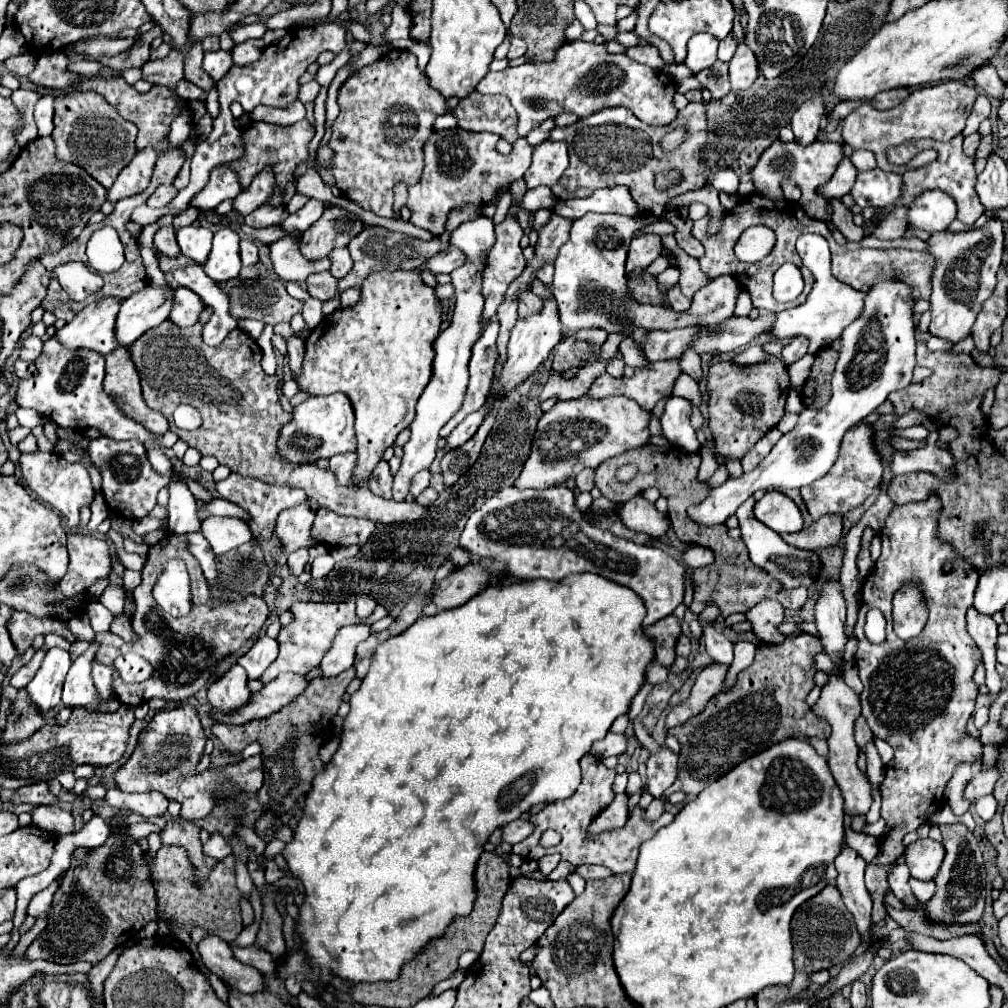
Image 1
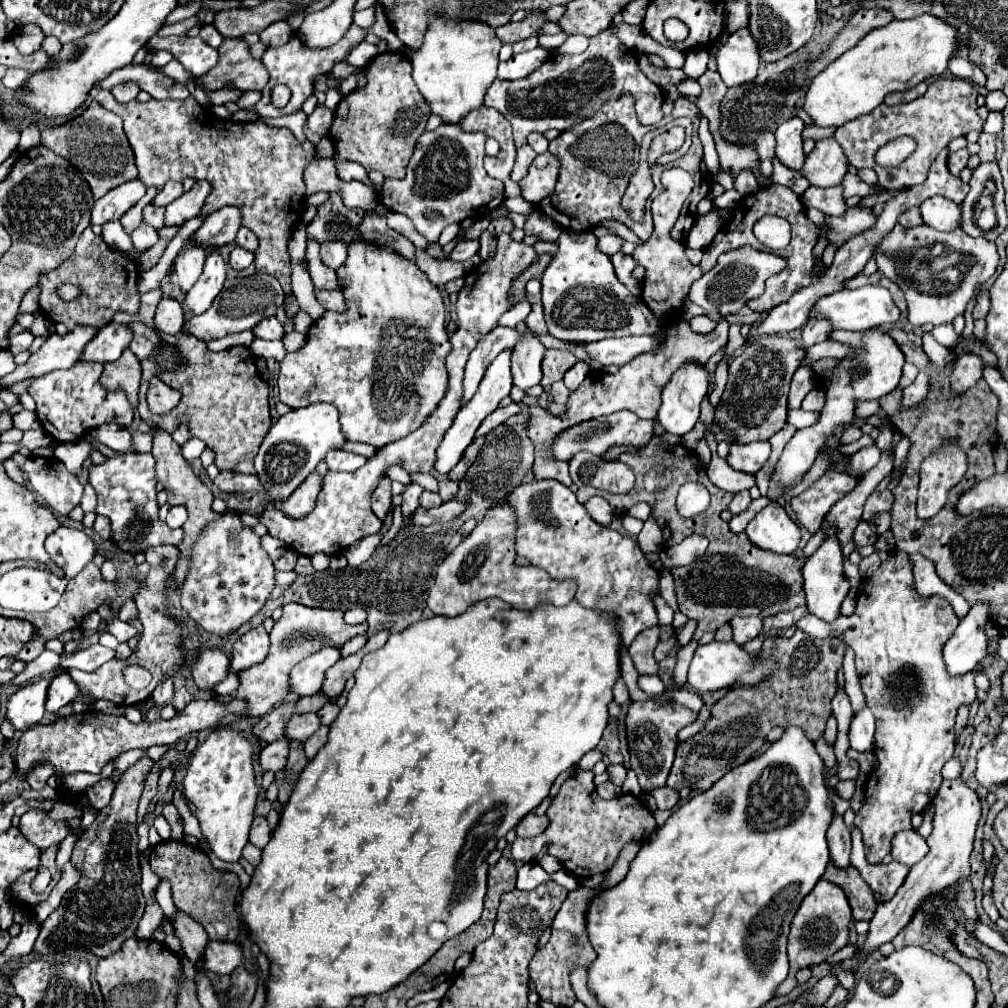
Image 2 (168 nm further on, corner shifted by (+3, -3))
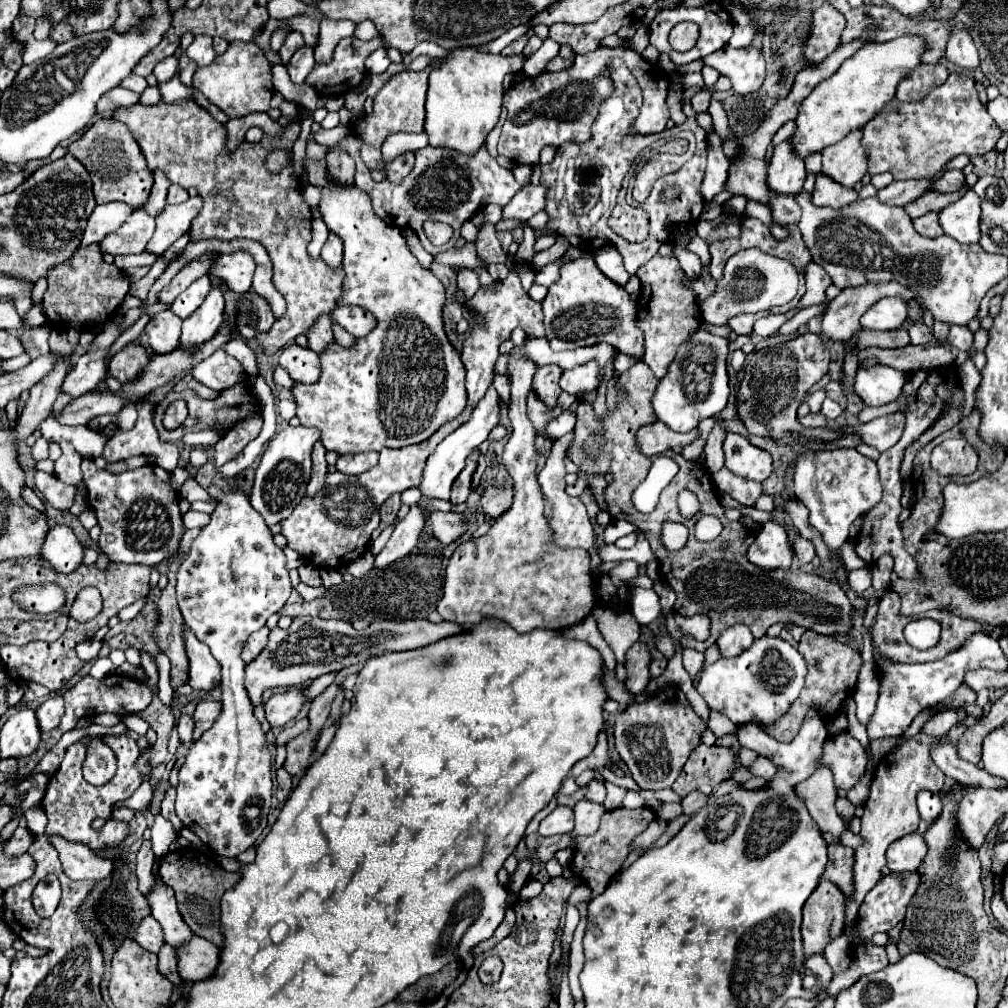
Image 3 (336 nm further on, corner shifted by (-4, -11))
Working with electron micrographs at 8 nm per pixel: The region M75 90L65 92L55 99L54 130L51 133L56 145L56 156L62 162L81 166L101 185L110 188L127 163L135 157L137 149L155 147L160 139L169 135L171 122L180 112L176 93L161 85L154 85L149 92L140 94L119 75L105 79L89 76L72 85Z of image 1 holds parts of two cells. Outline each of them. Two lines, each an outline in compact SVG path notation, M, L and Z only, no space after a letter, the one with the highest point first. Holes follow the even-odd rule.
M119 75L105 79L98 76L89 76L86 79L78 80L72 85L78 91L95 91L102 94L111 106L118 110L119 114L125 119L133 122L138 128L136 138L137 149L145 149L147 147L155 147L160 139L169 135L171 122L178 116L180 112L179 103L176 98L176 93L161 85L154 85L149 92L140 94L133 85L129 85Z
M95 91L65 92L55 99L54 130L51 133L56 145L56 156L62 162L81 166L91 177L99 181L101 185L110 188L127 163L137 153L136 138L138 128L119 114L115 107L111 106L102 94Z

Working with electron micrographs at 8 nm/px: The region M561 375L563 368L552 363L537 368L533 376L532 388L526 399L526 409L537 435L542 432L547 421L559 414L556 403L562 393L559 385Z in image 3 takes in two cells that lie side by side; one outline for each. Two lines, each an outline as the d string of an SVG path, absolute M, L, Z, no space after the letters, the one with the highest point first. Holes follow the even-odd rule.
M552 363L537 368L533 376L532 388L538 399L549 408L556 408L559 395L562 393L559 385L561 375L563 375L563 368Z
M534 388L530 389L526 399L526 409L529 419L532 421L536 434L539 435L543 430L543 426L546 426L547 421L557 417L559 411L557 408L549 408L548 405L544 405L541 400L536 396Z

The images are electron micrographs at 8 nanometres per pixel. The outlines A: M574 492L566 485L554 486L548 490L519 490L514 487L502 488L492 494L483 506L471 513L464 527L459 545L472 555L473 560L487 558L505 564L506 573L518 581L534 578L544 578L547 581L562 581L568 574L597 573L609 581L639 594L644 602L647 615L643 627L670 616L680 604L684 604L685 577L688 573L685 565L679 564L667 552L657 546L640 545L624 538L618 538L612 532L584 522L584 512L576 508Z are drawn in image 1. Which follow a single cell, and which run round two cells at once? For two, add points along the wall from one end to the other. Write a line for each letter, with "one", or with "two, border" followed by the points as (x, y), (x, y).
A: one

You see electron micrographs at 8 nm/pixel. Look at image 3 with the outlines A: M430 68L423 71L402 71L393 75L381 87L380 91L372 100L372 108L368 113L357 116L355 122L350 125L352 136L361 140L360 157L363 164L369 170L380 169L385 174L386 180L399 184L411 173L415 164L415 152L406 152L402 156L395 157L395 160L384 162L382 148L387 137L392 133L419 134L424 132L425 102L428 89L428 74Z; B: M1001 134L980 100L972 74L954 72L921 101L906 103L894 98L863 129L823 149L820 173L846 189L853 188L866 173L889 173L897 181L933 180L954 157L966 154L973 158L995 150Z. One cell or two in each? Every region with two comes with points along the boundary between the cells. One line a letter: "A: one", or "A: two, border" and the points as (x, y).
A: one
B: two, border (860, 129), (860, 145), (865, 153), (866, 170), (868, 172)

